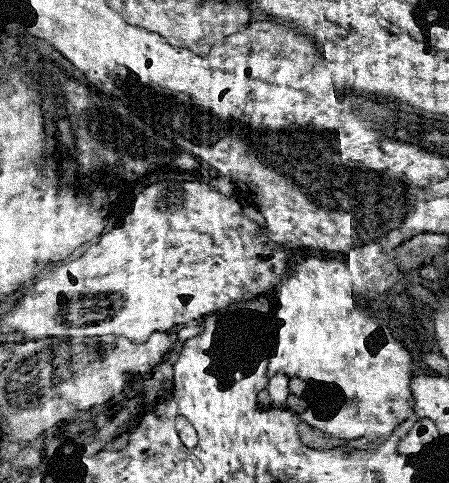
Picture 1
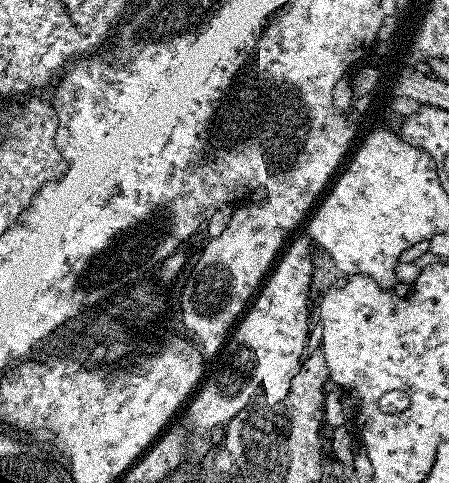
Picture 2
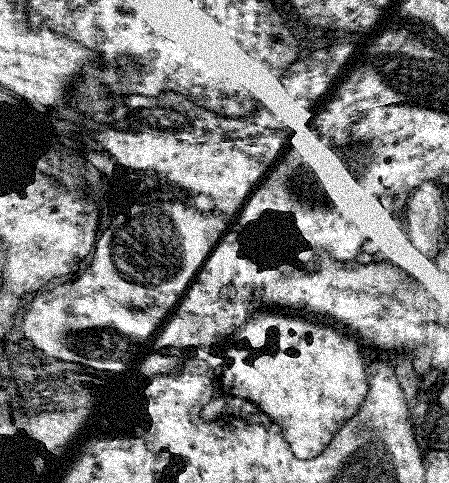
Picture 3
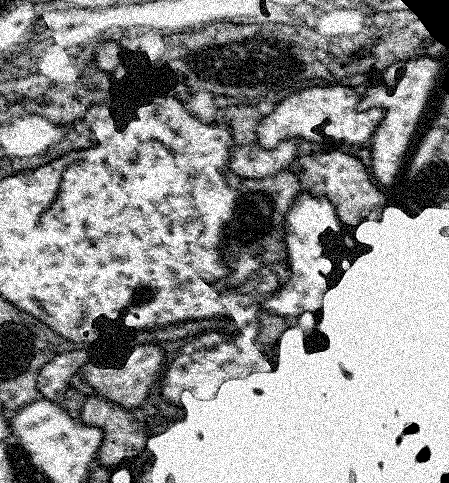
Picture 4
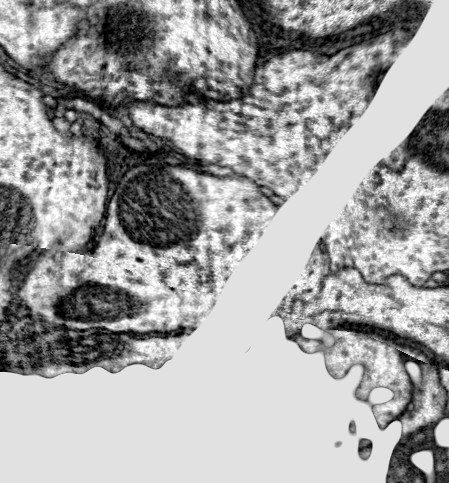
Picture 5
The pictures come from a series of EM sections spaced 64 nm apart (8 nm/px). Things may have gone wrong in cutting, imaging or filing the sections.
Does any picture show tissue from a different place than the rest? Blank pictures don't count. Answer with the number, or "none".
4

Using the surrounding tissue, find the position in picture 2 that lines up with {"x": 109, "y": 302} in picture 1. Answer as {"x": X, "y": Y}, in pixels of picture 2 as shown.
{"x": 239, "y": 361}

